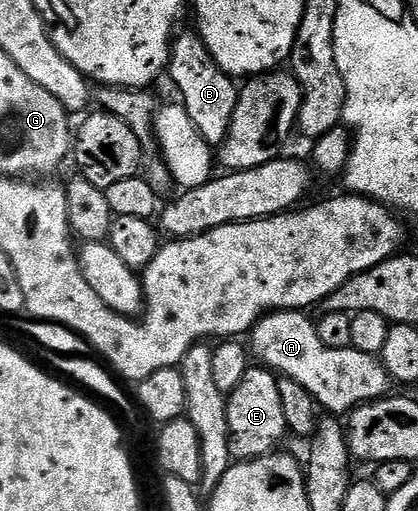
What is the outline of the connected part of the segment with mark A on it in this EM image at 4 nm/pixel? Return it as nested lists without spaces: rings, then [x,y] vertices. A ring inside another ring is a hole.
[[[279,309],[261,317],[248,337],[253,356],[257,360],[259,357],[265,368],[285,380],[300,383],[300,387],[304,387],[304,391],[308,391],[308,395],[312,395],[330,415],[349,415],[356,406],[367,405],[391,392],[388,371],[375,354],[356,351],[353,347],[324,347],[324,343],[320,343],[317,324],[306,317],[309,316],[305,312],[296,309]]]

